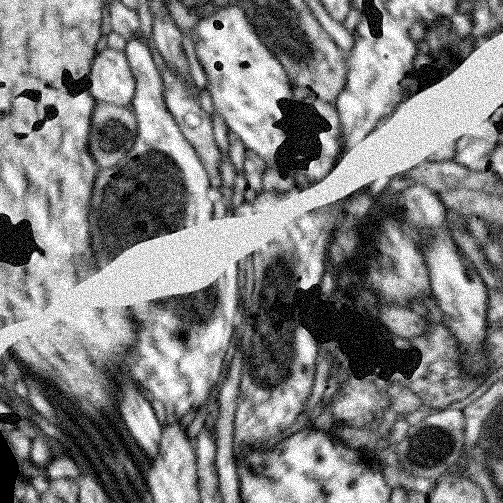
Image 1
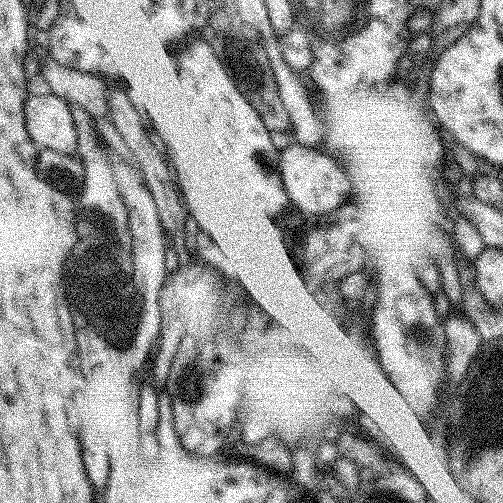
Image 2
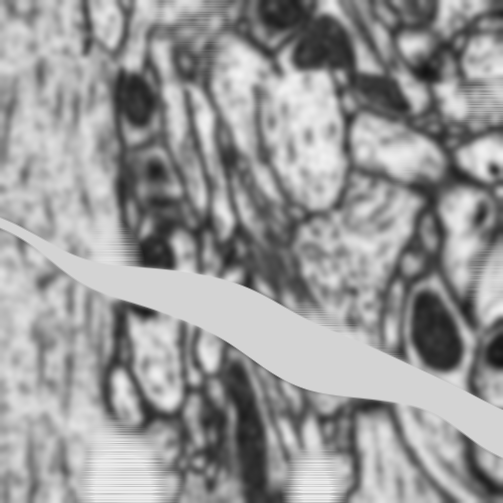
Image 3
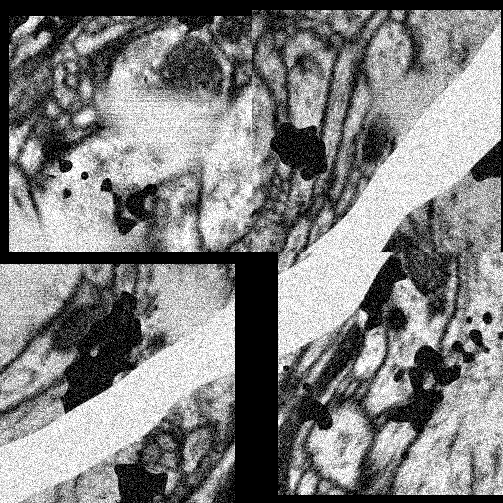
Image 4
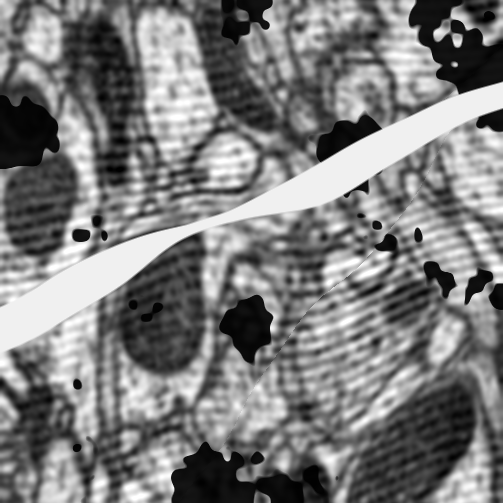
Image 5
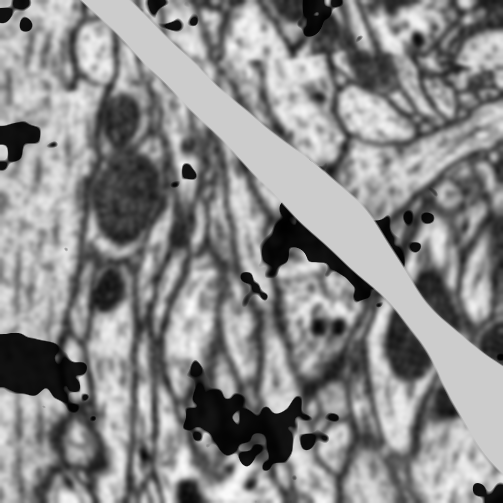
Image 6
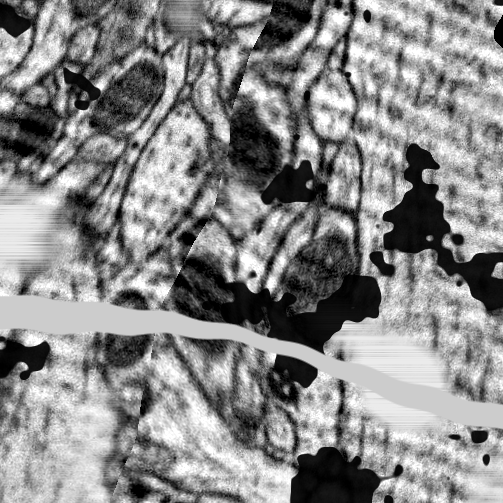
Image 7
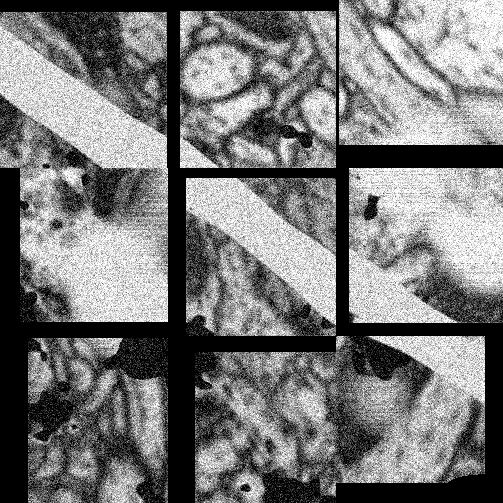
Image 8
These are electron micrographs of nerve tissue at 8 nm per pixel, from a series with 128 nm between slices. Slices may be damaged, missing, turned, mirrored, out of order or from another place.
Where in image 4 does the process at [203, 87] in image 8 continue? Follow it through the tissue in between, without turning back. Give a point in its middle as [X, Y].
[71, 212]

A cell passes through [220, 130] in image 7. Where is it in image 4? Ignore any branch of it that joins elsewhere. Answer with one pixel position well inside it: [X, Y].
[267, 63]

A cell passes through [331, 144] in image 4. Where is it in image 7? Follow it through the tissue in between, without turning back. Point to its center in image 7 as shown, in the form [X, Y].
[332, 25]

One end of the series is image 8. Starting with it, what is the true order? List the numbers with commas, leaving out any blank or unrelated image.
8, 5, 1, 2, 6, 3, 4, 7

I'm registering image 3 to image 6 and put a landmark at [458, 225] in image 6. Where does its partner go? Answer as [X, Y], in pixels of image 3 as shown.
[450, 273]

